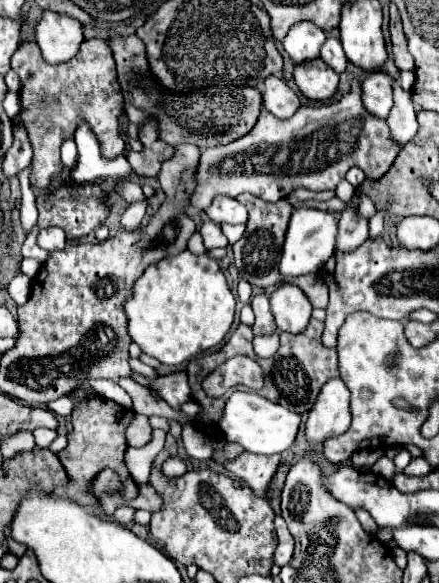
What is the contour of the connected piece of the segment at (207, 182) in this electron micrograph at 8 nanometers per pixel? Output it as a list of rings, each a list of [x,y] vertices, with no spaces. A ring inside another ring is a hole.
[[[354,80],[350,94],[346,94],[344,98],[340,98],[340,100],[334,102],[334,104],[328,104],[328,106],[300,106],[300,108],[296,110],[296,114],[294,114],[292,118],[286,118],[286,120],[280,120],[280,118],[276,118],[274,114],[262,110],[262,112],[260,112],[260,118],[258,118],[258,122],[256,122],[256,126],[254,126],[244,138],[234,140],[234,142],[230,142],[230,144],[226,144],[226,146],[204,148],[204,150],[202,150],[202,156],[200,156],[200,166],[198,166],[198,188],[196,188],[196,192],[192,194],[192,206],[194,206],[194,208],[200,208],[200,210],[206,210],[206,208],[212,204],[212,200],[214,200],[216,196],[230,196],[230,198],[236,198],[236,196],[242,194],[242,192],[250,192],[250,194],[254,194],[254,196],[266,200],[266,202],[278,202],[278,200],[286,198],[290,192],[294,192],[294,190],[298,190],[298,188],[306,188],[306,190],[336,190],[338,182],[340,182],[340,180],[346,176],[346,172],[348,172],[350,168],[354,168],[354,166],[358,166],[360,170],[364,170],[366,178],[370,178],[370,180],[380,180],[380,178],[390,170],[390,166],[392,166],[392,162],[394,162],[394,158],[396,158],[398,152],[400,152],[400,148],[398,148],[398,144],[394,144],[394,142],[390,140],[386,122],[384,122],[384,120],[374,120],[374,116],[370,116],[370,114],[362,108],[362,100],[360,100],[360,82]]]

